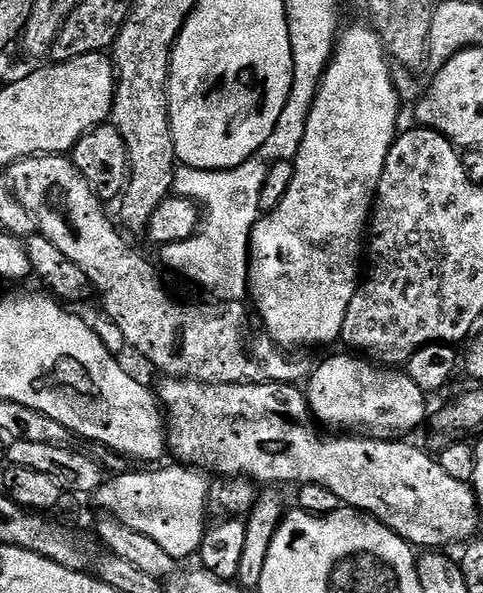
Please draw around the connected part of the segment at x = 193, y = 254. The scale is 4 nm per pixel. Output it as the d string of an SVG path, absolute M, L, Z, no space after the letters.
M260 159L245 161L234 169L174 168L173 193L196 201L203 216L197 232L186 241L160 246L160 264L206 289L210 298L244 302L249 293L249 239L262 216L259 191L263 191L263 179L267 179L267 165Z

